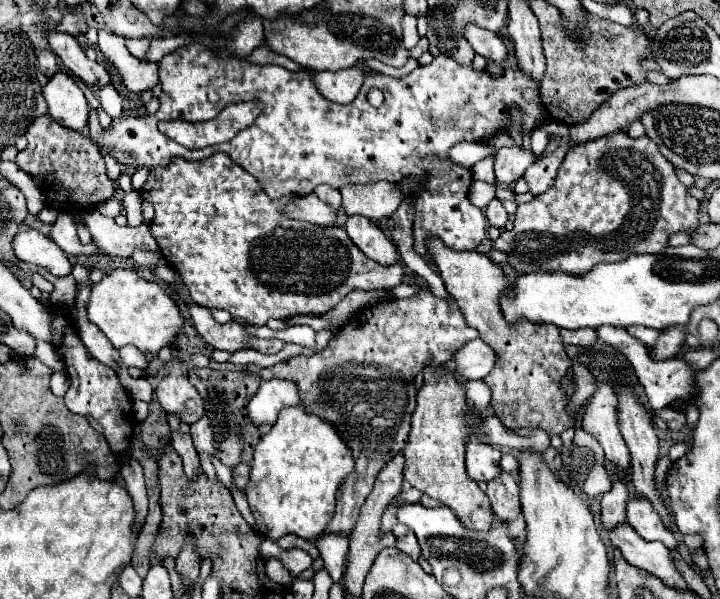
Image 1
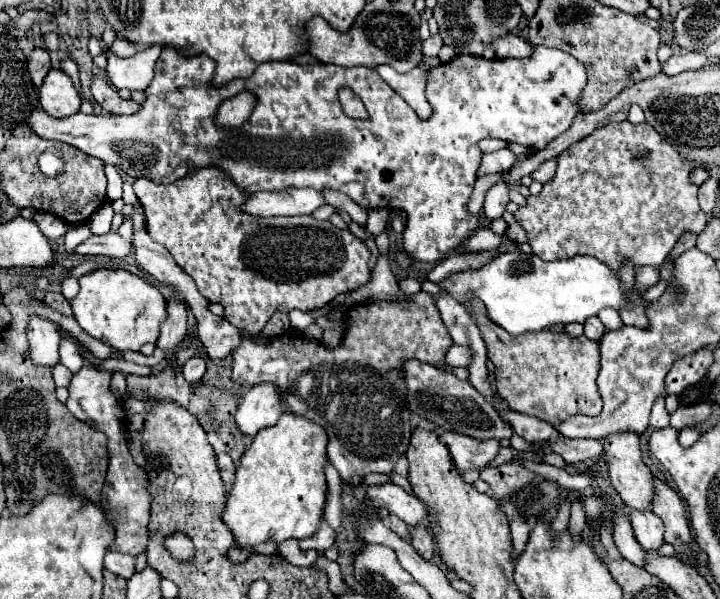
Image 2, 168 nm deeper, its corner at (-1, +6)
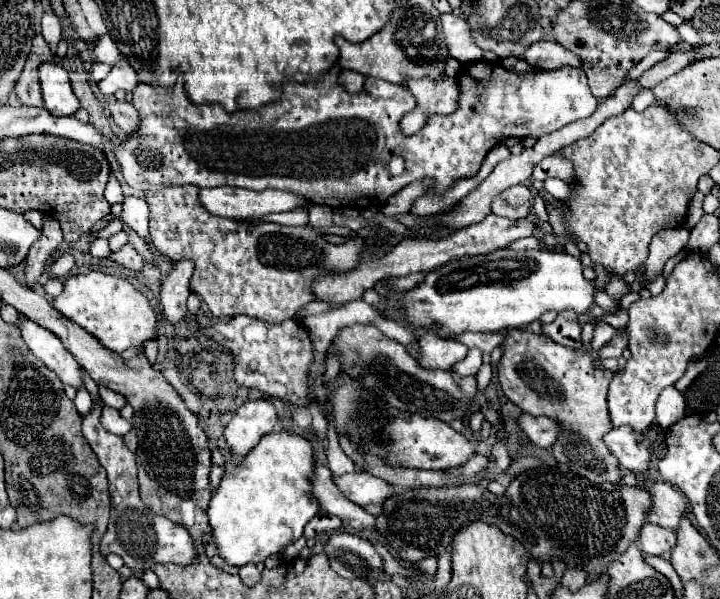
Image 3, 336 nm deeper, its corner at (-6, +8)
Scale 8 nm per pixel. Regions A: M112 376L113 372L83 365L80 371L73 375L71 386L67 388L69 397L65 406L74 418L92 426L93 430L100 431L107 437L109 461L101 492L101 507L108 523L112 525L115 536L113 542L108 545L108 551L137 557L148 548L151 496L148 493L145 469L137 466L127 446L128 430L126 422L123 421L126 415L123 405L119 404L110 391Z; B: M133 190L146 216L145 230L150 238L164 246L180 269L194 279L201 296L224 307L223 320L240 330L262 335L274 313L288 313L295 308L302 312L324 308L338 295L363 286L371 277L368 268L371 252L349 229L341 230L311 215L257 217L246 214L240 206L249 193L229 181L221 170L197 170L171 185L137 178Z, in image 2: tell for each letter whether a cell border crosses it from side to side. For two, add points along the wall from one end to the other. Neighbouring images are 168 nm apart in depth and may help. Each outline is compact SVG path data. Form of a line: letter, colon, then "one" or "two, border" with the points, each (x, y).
A: one
B: one

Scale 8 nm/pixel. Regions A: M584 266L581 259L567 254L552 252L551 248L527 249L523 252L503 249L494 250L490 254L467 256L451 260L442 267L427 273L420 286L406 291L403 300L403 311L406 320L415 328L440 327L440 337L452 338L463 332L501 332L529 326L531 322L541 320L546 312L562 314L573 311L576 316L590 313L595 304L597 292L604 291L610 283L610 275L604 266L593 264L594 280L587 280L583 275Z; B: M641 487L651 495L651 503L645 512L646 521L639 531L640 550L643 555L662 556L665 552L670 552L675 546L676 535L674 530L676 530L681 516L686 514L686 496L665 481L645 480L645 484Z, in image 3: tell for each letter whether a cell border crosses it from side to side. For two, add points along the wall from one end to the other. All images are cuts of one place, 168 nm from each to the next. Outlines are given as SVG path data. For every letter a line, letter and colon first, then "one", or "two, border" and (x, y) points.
A: one
B: two, border (646, 521), (658, 523), (673, 531)

